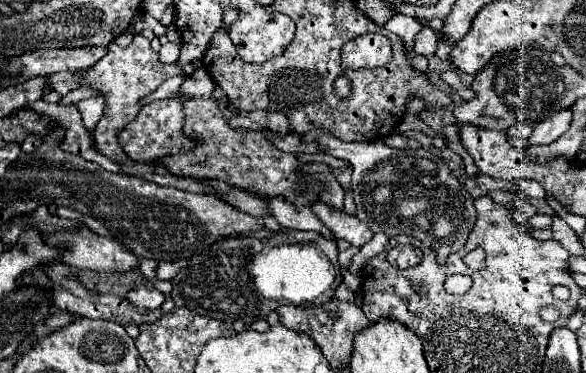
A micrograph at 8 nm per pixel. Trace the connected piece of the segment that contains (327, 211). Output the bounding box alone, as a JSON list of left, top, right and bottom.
[311,202,373,248]

